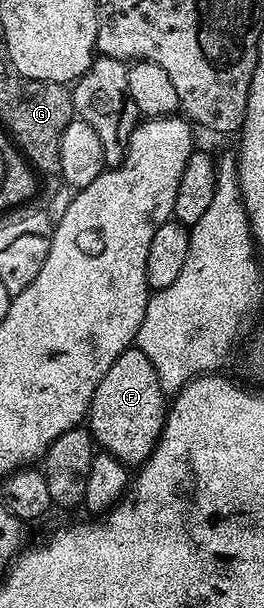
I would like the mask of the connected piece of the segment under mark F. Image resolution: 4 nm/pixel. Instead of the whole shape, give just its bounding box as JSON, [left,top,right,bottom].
[86,347,166,467]

